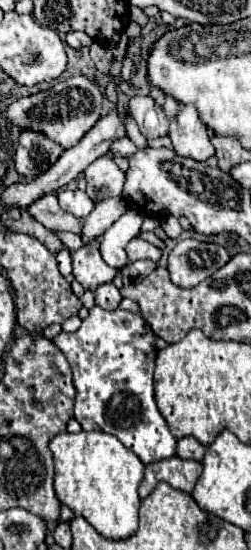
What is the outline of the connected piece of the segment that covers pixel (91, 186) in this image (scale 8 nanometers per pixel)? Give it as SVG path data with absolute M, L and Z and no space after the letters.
M109 155L93 161L83 173L87 179L85 193L95 203L121 195L123 183L125 183L125 173L115 165L115 161Z

